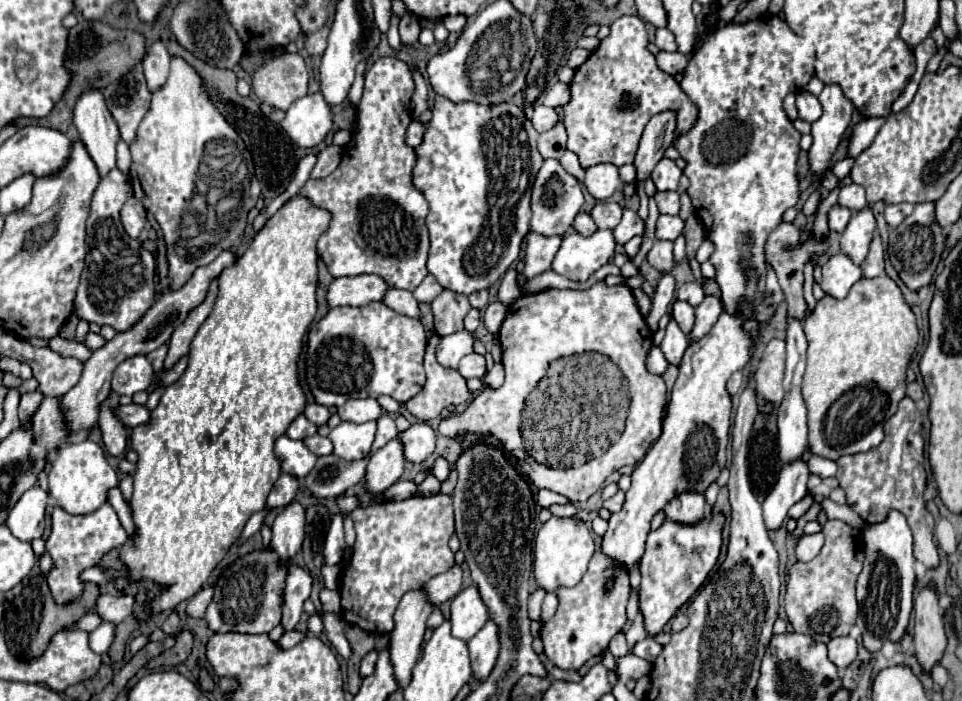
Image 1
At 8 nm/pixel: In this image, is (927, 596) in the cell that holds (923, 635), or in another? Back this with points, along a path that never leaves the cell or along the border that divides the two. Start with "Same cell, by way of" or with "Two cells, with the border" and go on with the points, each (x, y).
Same cell, by way of (926, 616)

